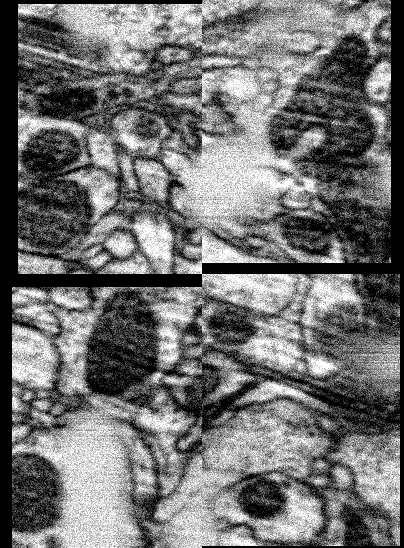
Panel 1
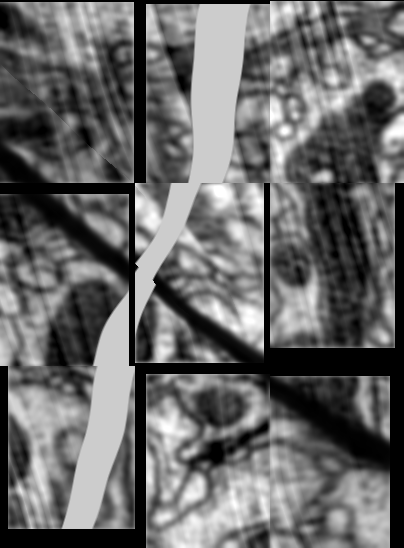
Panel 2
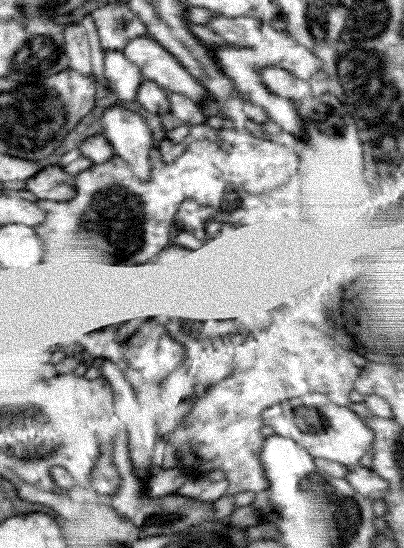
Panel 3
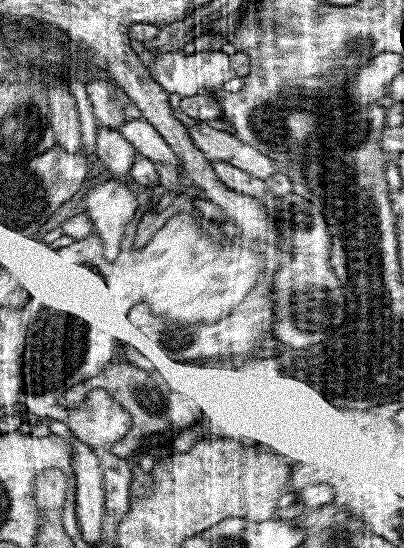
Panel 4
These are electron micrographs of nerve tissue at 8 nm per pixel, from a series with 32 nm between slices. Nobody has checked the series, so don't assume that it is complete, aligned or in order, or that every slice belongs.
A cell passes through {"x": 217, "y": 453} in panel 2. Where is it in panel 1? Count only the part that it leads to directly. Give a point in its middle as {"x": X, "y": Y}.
{"x": 209, "y": 382}

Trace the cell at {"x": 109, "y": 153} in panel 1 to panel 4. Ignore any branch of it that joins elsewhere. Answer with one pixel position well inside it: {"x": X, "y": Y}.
{"x": 64, "y": 118}

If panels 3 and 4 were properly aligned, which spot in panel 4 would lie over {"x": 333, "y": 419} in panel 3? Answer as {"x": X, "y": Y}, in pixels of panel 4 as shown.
{"x": 251, "y": 543}

